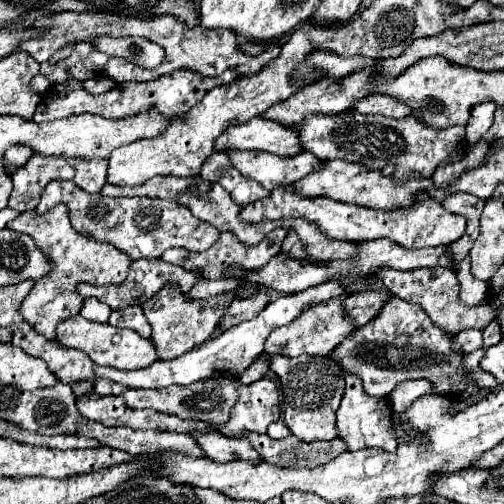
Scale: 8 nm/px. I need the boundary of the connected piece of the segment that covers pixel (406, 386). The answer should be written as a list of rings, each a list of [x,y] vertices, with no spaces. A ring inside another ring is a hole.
[[[424,379],[404,381],[388,396],[394,413],[403,413],[420,395],[430,395],[430,383]]]

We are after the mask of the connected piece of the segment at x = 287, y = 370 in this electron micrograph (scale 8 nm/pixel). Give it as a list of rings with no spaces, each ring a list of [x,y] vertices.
[[[270,355],[270,369],[280,377],[284,391],[284,423],[306,443],[338,437],[336,409],[344,395],[344,377],[332,357],[282,357]]]

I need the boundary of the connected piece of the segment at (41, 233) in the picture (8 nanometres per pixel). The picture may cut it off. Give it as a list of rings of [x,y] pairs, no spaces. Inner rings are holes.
[[[54,205],[50,213],[34,213],[26,211],[20,213],[14,221],[8,223],[8,229],[18,231],[18,233],[28,233],[36,245],[46,253],[46,257],[54,263],[54,271],[46,275],[44,279],[38,279],[34,283],[34,289],[22,303],[22,317],[44,337],[50,341],[58,343],[54,337],[54,329],[60,321],[66,321],[70,317],[76,317],[82,307],[82,297],[76,293],[76,283],[90,283],[90,285],[122,285],[128,277],[128,267],[130,267],[130,257],[116,249],[114,245],[94,241],[82,233],[78,233],[70,225],[68,209],[66,205]]]

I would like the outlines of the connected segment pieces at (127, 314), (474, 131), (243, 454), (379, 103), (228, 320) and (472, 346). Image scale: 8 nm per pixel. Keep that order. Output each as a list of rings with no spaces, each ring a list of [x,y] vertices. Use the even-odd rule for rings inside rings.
[[[138,305],[124,307],[120,311],[112,311],[108,323],[114,325],[114,327],[126,327],[126,329],[138,331],[142,337],[150,337],[150,333],[152,333],[150,323],[146,321],[146,315],[144,315],[142,307],[138,307]]]
[[[492,101],[480,103],[472,109],[472,115],[466,123],[466,141],[470,145],[480,141],[484,137],[484,133],[490,129],[492,119],[494,119],[494,109],[496,109],[496,105]]]
[[[218,431],[210,433],[190,433],[194,435],[194,441],[198,441],[198,447],[214,461],[256,461],[258,453],[252,449],[252,445],[242,437],[242,439],[230,439],[220,435]]]
[[[370,95],[358,101],[352,111],[366,113],[366,115],[388,115],[394,119],[404,119],[412,113],[406,103],[398,101],[396,97],[388,97],[388,95]]]
[[[260,289],[258,295],[254,297],[248,297],[248,299],[232,299],[232,303],[228,305],[228,309],[224,311],[222,319],[220,319],[220,329],[226,331],[242,321],[248,321],[248,319],[254,319],[264,307],[268,305],[268,295],[266,295],[266,289]]]
[[[468,329],[454,337],[454,347],[462,353],[472,353],[482,347],[482,331],[480,329]]]

